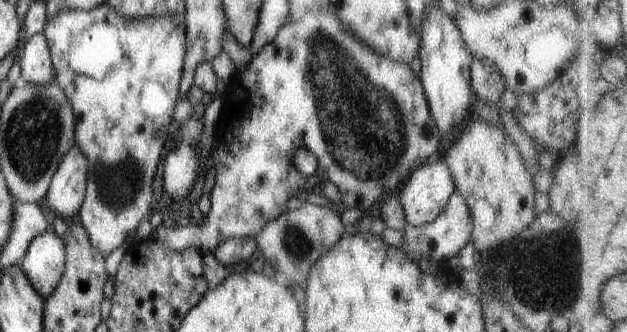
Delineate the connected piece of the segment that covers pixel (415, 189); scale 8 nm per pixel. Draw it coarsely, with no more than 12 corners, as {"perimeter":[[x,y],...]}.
{"perimeter":[[443,159],[414,169],[397,189],[406,223],[441,213],[454,190]]}

